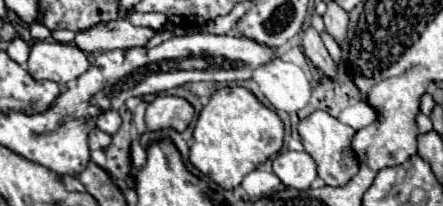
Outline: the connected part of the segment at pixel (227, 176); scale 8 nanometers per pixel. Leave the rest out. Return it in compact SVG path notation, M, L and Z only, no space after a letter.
M244 87L218 89L198 115L190 163L224 189L238 187L242 177L282 149L284 123L276 111L264 107L256 95Z

